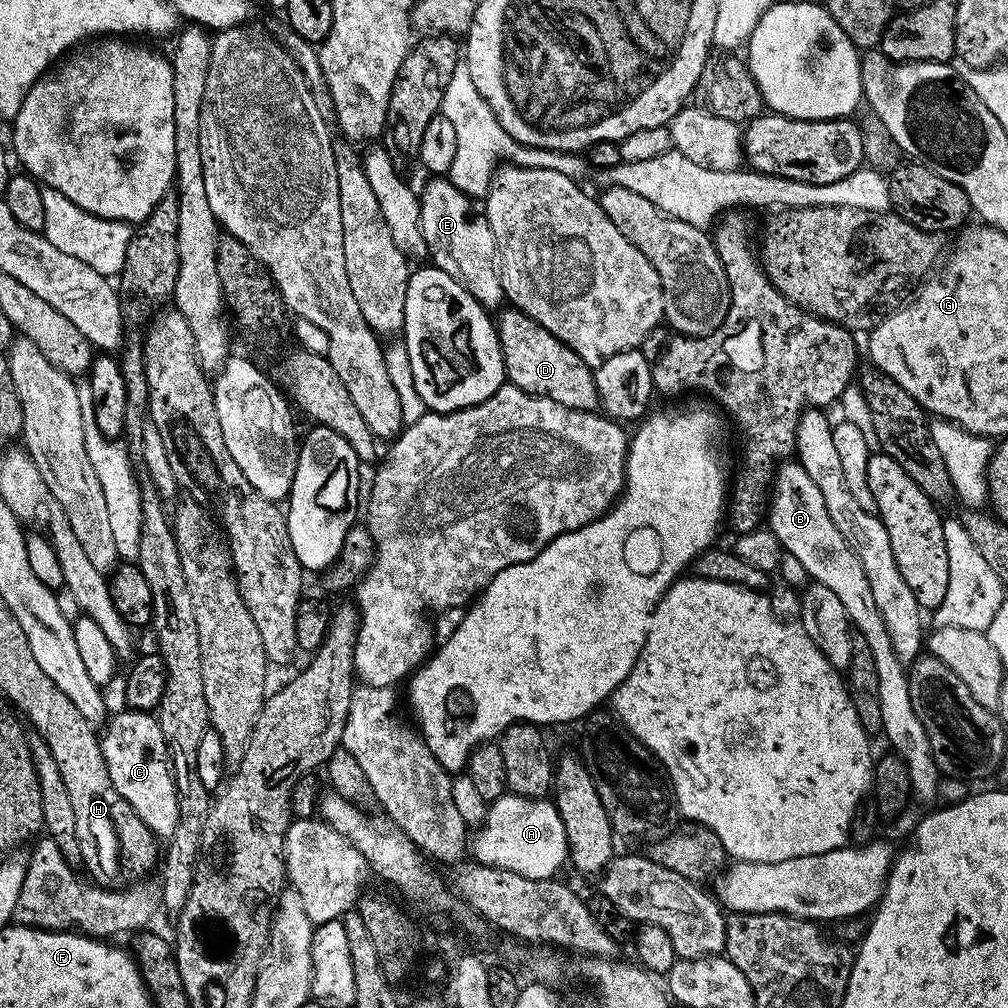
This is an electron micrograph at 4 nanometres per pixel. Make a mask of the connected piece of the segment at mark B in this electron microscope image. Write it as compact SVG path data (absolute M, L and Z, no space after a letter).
M784 462L777 467L770 489L766 524L778 538L781 549L802 562L815 583L834 590L842 606L846 606L853 629L864 637L866 646L870 646L870 654L874 654L874 670L878 670L878 702L882 702L882 736L888 739L888 748L906 764L912 792L924 800L935 801L942 773L934 762L930 738L926 738L926 730L922 730L922 722L918 722L918 714L914 714L912 709L906 665L894 654L894 646L890 646L890 634L882 622L882 616L878 614L878 606L874 606L874 594L870 594L870 582L866 582L862 562L858 562L838 526L830 522L822 493L799 462Z

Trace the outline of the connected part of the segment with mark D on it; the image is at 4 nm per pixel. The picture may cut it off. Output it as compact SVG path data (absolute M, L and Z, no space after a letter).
M511 306L505 307L495 321L496 337L500 339L500 353L504 363L507 383L518 386L531 396L545 396L570 410L596 412L600 399L596 389L596 373L589 368L570 346L566 346L550 330L546 330L534 318Z

